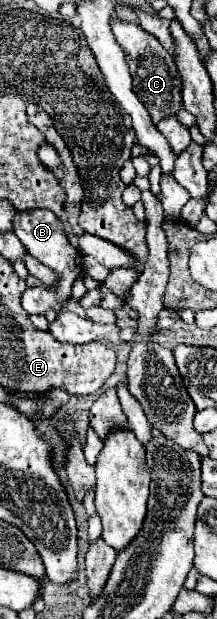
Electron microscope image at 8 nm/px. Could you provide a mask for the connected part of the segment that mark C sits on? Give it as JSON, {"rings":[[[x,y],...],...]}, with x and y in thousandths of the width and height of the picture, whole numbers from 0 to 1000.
{"rings":[[[507,29],[507,45],[599,103],[590,110],[618,129],[618,149],[654,162],[654,168],[673,168],[673,178],[691,181],[710,200],[728,200],[747,187],[802,187],[839,171],[839,129],[829,129],[802,94],[747,78],[728,61],[710,61],[691,52],[673,52],[618,36]]]}

